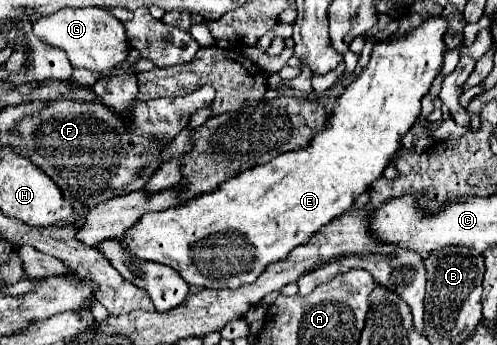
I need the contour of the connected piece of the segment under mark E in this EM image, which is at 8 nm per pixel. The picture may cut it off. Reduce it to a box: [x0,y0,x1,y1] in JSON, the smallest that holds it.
[123,16,447,290]

